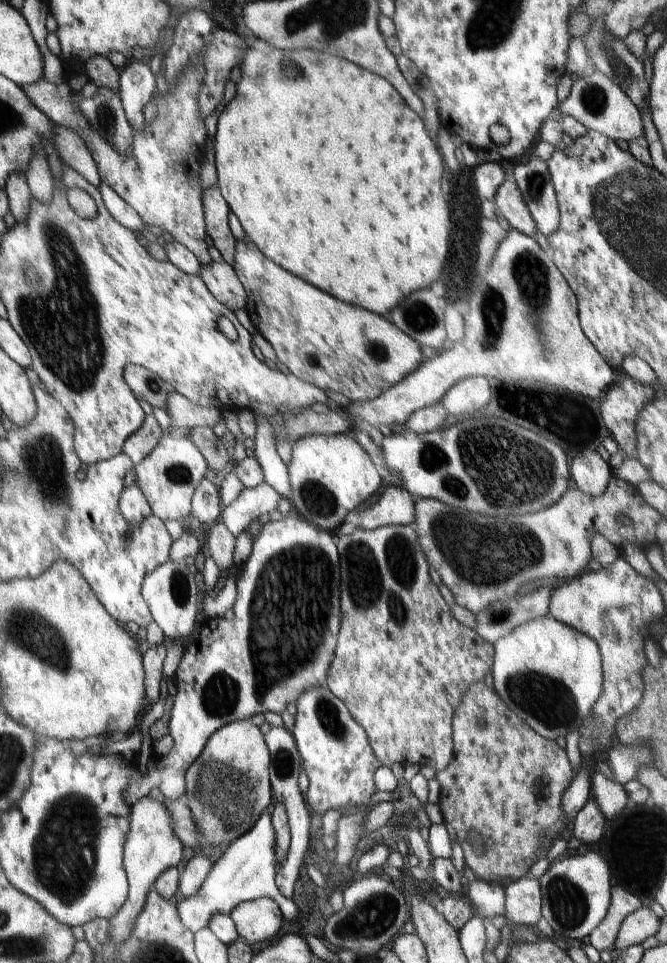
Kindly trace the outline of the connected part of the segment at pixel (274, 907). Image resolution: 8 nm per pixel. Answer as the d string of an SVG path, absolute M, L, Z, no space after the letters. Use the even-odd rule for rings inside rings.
M261 898L244 901L229 912L239 936L249 944L254 942L270 942L283 924L283 913L275 900Z

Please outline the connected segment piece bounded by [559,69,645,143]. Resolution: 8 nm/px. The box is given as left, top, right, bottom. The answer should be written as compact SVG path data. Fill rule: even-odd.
M590 69L581 73L573 82L570 95L559 104L564 115L573 116L589 131L596 131L613 141L631 140L644 137L641 112L634 106L631 98L615 82L598 70Z

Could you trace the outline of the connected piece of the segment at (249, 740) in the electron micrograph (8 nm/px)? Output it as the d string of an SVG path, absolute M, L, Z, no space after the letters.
M250 720L232 721L212 733L197 762L191 764L186 771L187 789L183 797L191 810L197 829L204 835L206 842L227 847L233 840L250 831L268 805L274 802L269 779L270 763L271 756L264 735Z

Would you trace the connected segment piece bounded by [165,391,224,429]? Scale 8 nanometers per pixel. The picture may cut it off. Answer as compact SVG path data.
M176 391L168 393L165 411L176 427L188 427L189 429L202 425L213 428L220 419L224 419L222 410L194 404Z

